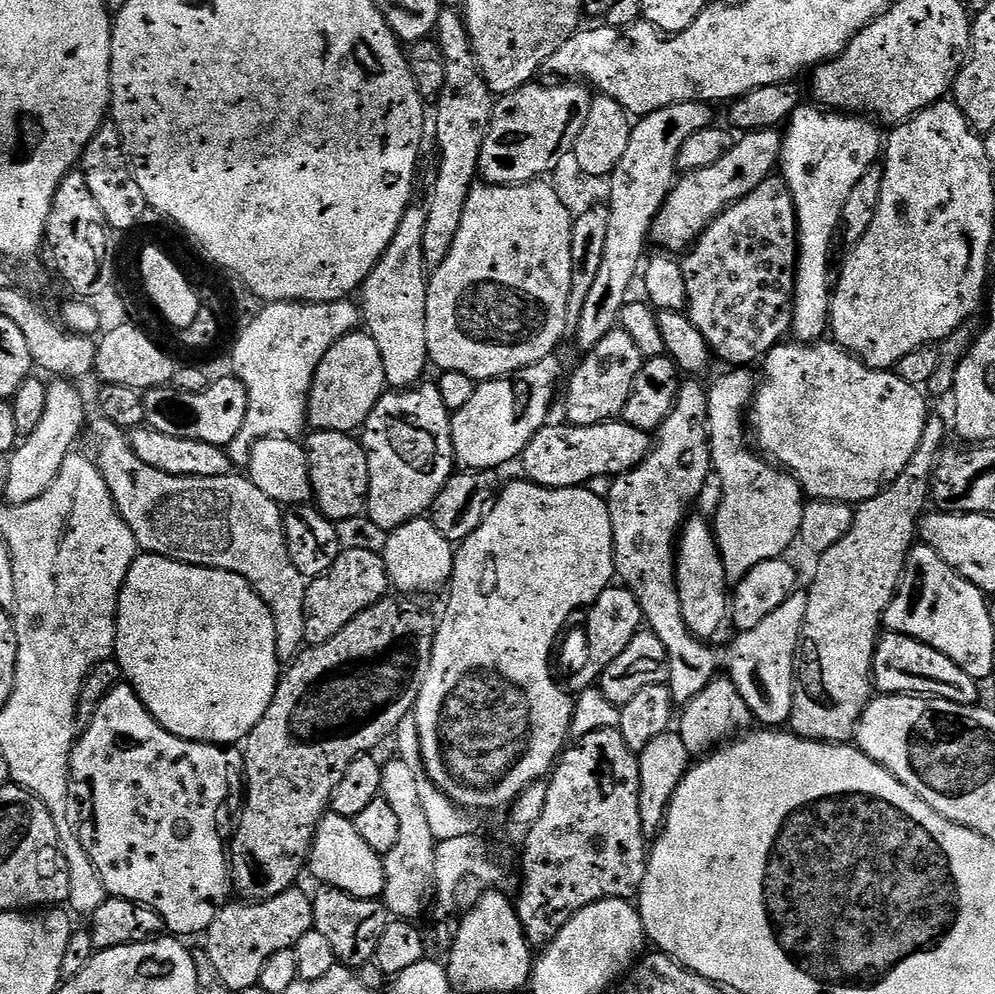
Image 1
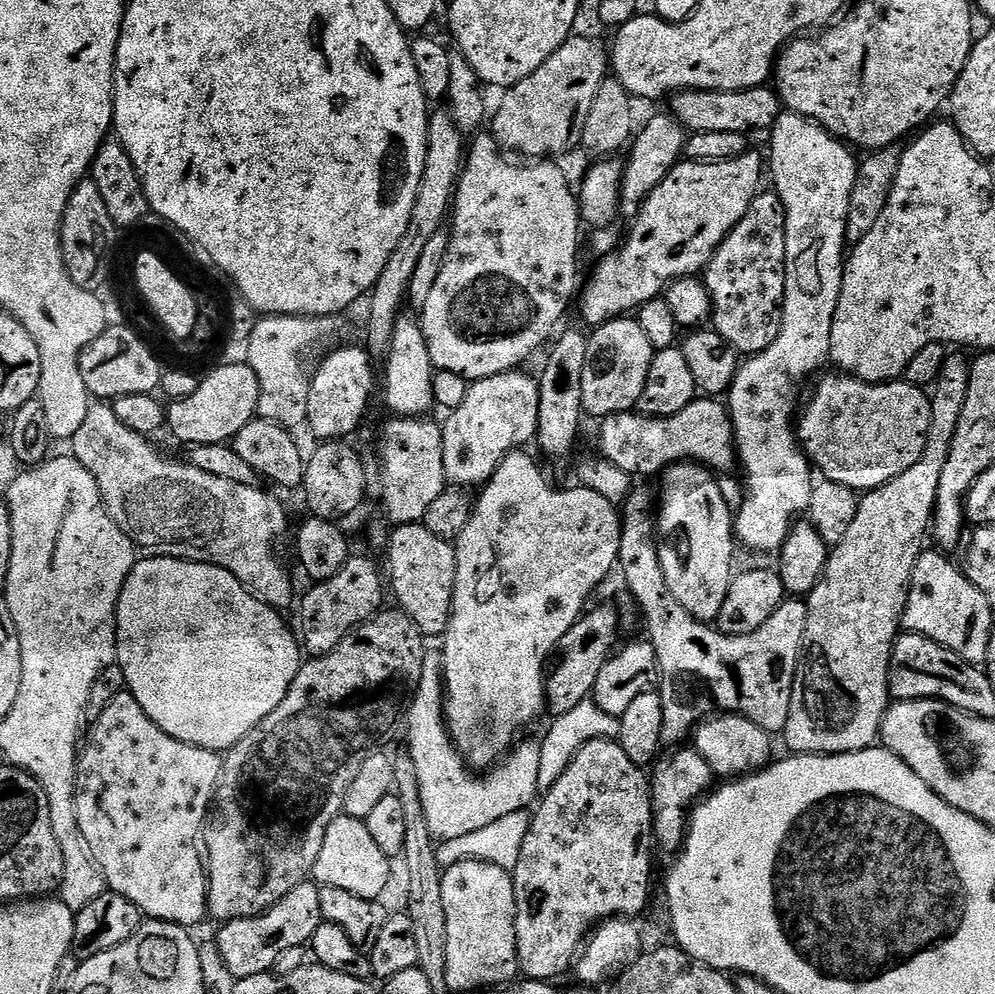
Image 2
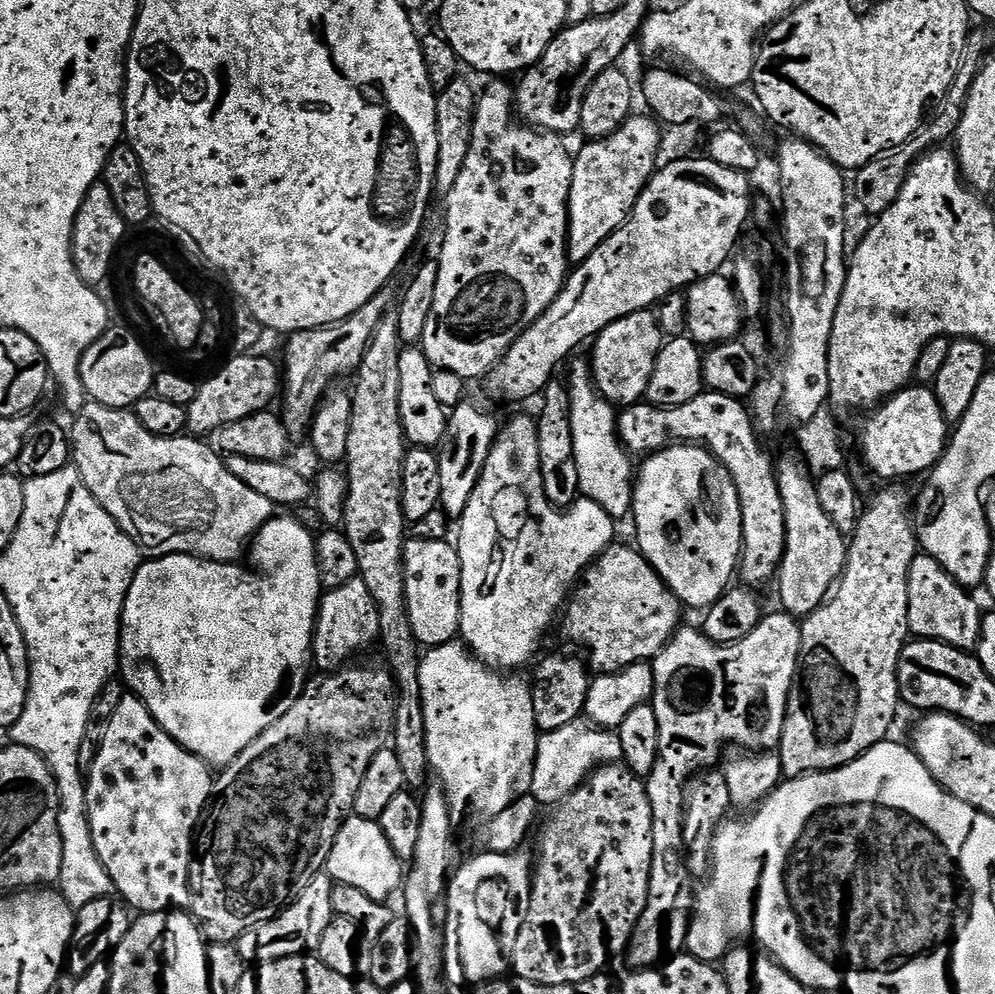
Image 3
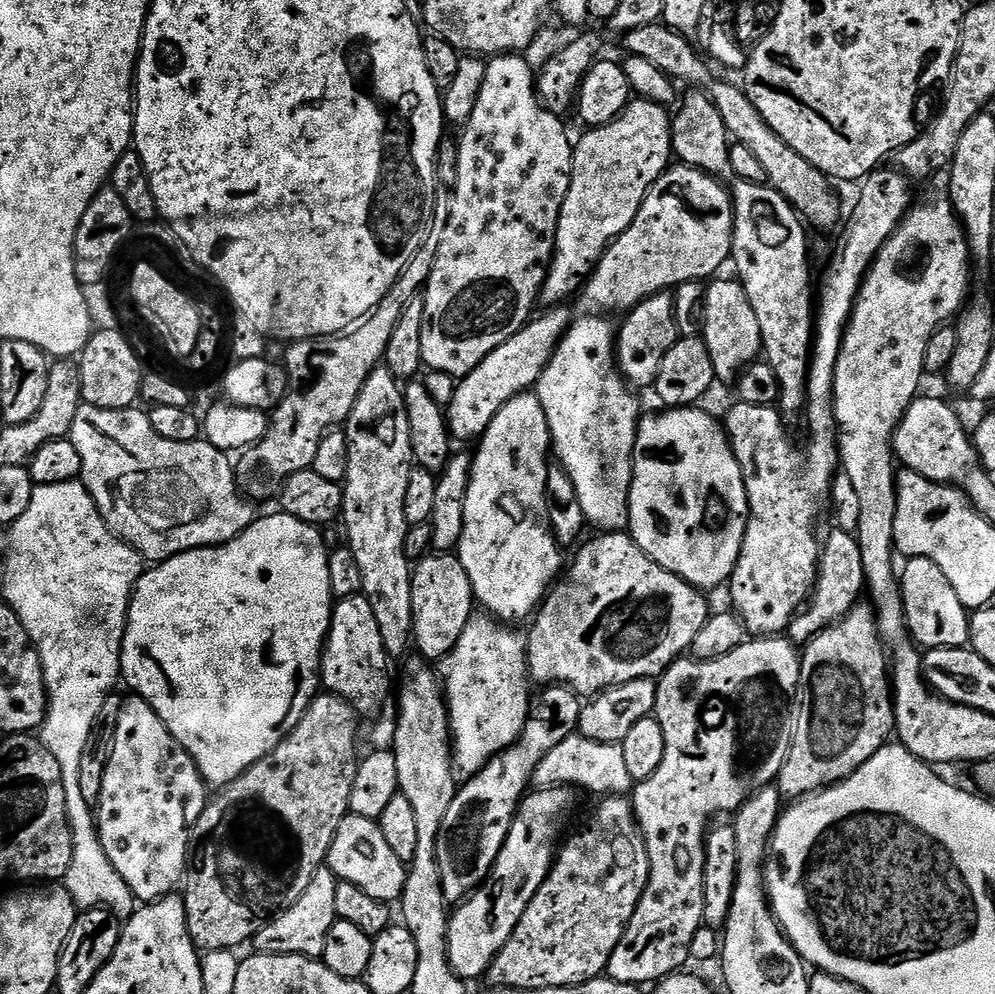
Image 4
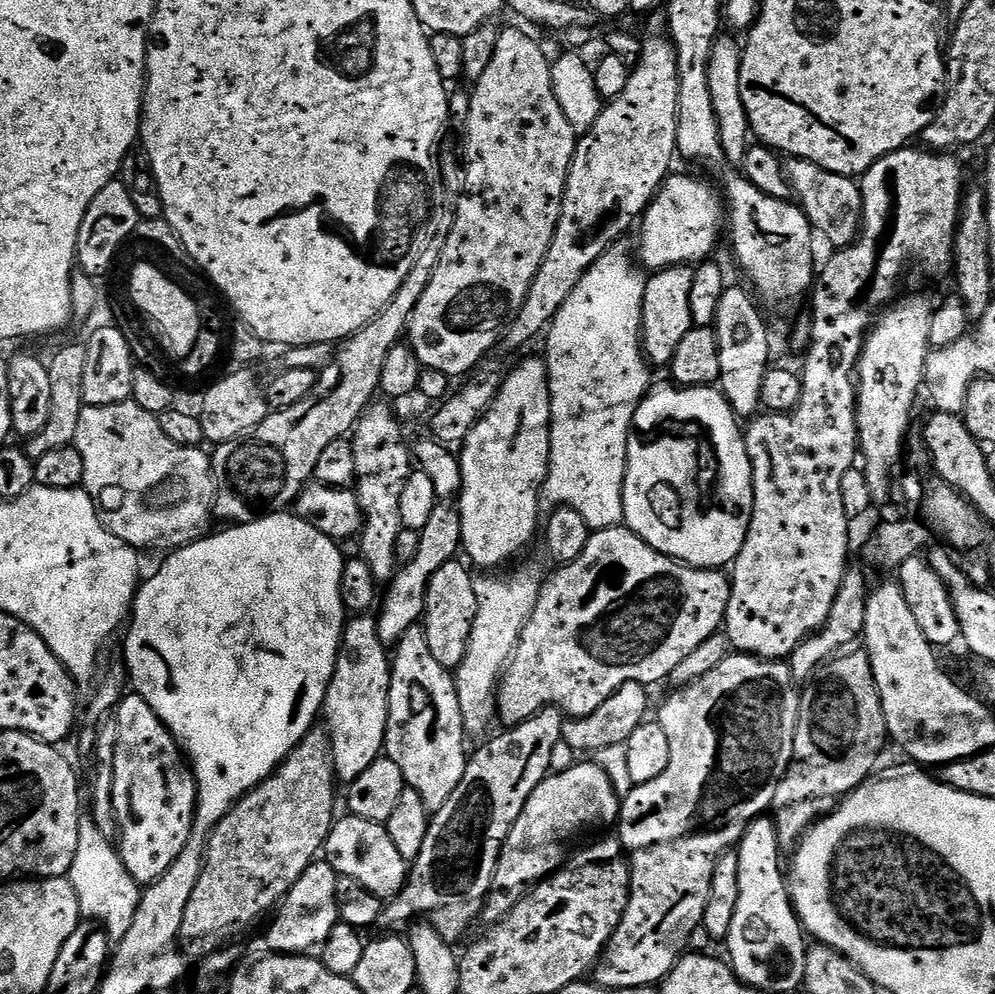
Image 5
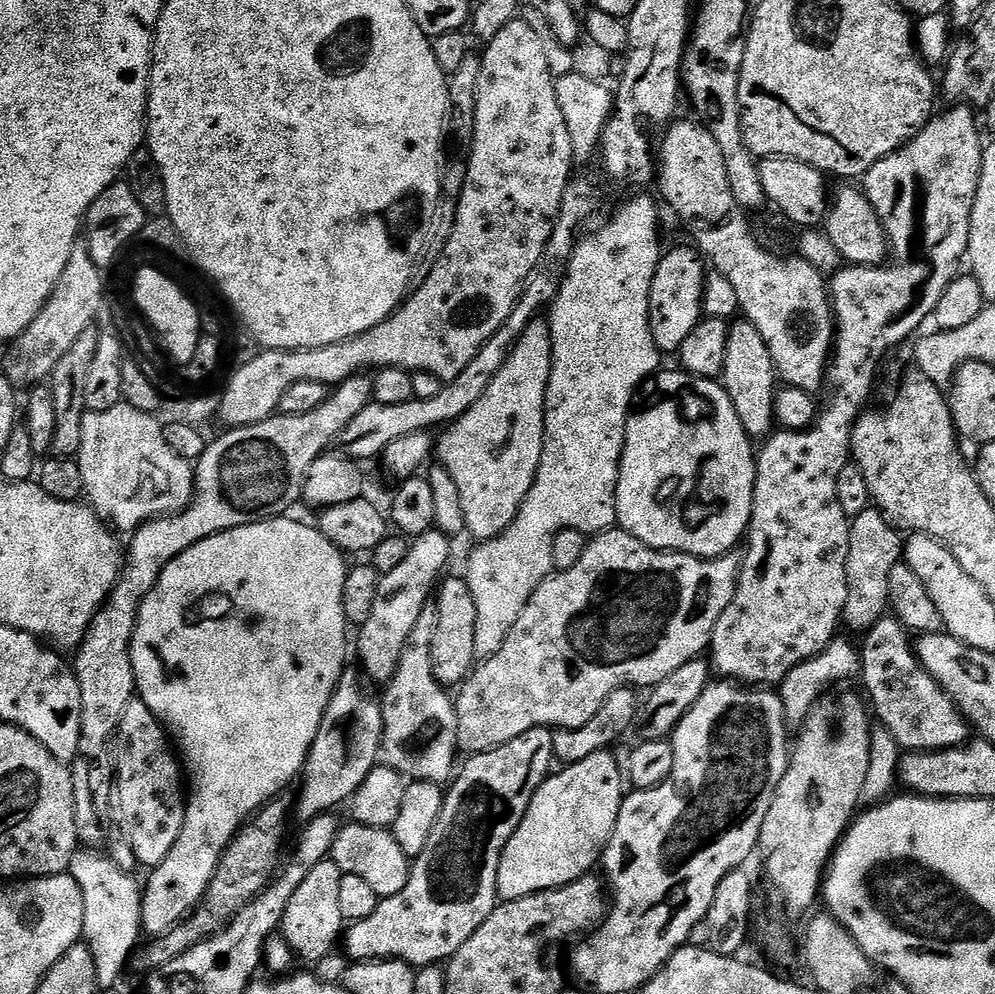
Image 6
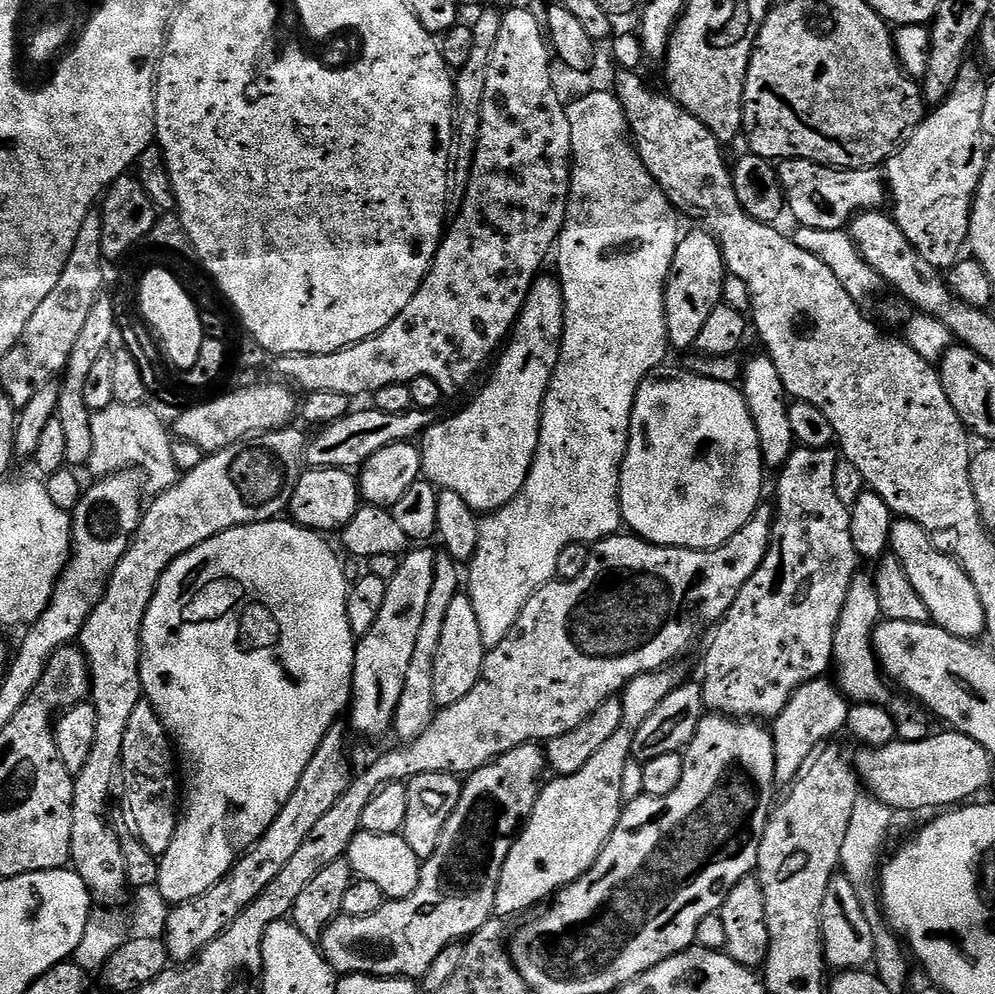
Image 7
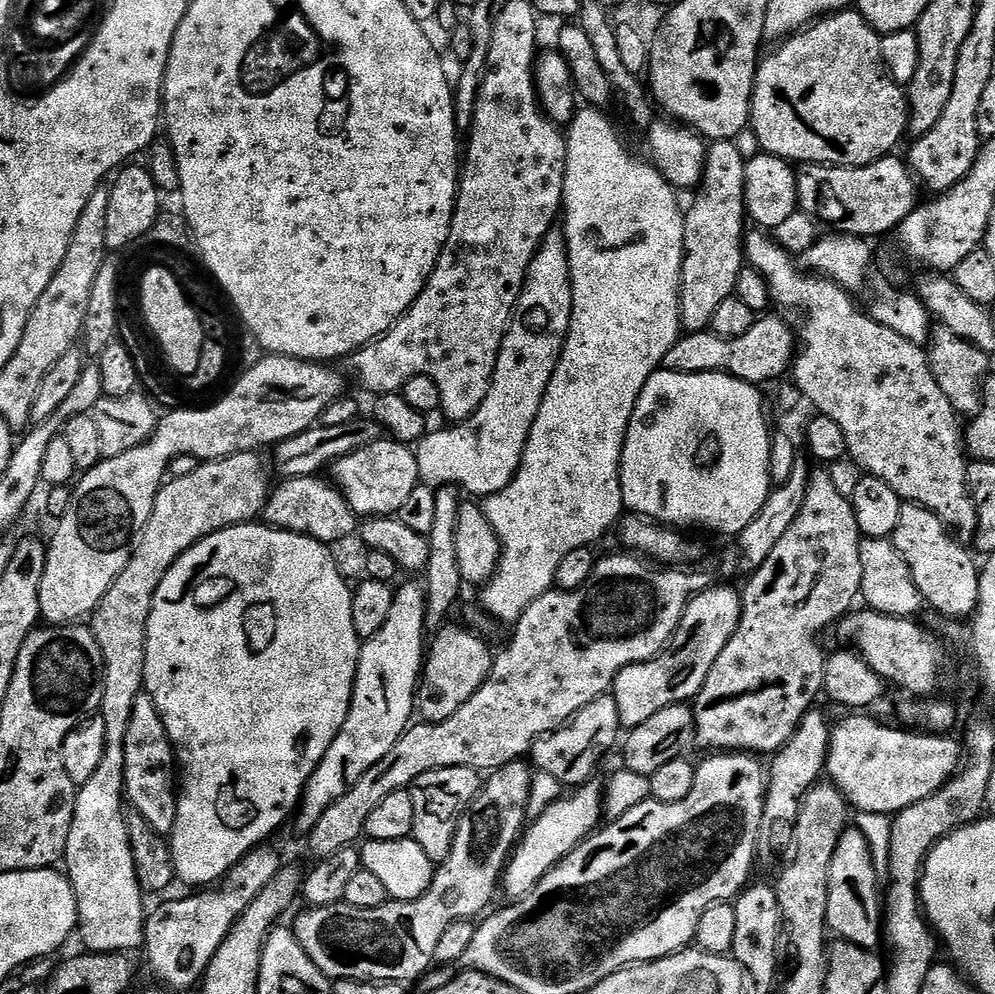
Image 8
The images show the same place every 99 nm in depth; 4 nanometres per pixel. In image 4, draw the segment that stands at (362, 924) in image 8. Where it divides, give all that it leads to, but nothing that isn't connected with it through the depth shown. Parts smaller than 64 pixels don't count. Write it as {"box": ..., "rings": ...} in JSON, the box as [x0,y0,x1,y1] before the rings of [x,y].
{"box":[436,684,582,901],"rings":[[[562,684],[544,686],[539,691],[531,697],[528,721],[520,737],[506,751],[486,762],[481,772],[475,772],[457,787],[454,802],[450,802],[450,810],[446,810],[446,818],[442,818],[436,861],[440,864],[445,901],[467,900],[484,879],[492,875],[494,862],[506,842],[520,801],[529,791],[538,762],[542,762],[558,742],[567,740],[579,729],[582,700],[577,693]]]}

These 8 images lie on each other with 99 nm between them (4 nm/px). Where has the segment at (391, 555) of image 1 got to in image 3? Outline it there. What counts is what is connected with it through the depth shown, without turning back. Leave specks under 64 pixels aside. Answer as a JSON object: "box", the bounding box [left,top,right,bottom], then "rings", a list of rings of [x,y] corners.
{"box":[404,538,462,648],"rings":[[[408,538],[404,541],[404,597],[417,645],[437,648],[460,636],[462,566],[455,543]]]}

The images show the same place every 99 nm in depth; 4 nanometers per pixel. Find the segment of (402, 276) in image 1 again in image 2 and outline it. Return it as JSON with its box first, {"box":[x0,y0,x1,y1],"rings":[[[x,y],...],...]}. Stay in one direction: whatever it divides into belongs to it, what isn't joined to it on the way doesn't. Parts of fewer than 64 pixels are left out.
{"box":[382,314,436,418],"rings":[[[404,314],[397,320],[390,350],[382,367],[384,367],[384,400],[388,403],[393,417],[424,418],[431,413],[428,411],[436,408],[430,346],[426,342],[419,319],[411,320],[408,314]]]}

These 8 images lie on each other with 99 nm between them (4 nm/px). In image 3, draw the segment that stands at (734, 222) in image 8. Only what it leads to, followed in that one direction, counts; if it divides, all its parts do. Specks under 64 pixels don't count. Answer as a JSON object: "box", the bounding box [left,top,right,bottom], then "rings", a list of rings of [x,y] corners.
{"box":[590,310,666,406],"rings":[[[652,310],[635,312],[618,322],[610,322],[596,336],[591,345],[590,371],[597,392],[613,406],[639,404],[647,397],[650,374],[654,374],[654,362],[662,350],[666,337]]]}

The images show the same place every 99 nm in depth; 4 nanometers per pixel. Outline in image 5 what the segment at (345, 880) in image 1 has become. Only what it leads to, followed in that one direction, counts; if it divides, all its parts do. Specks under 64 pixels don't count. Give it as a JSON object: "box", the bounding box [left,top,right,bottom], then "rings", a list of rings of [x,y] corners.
{"box":[322,815,409,898],"rings":[[[345,815],[345,820],[337,819],[333,823],[327,842],[322,849],[323,859],[335,870],[337,876],[354,878],[366,890],[370,890],[381,898],[397,896],[408,879],[409,861],[398,854],[394,842],[390,842],[390,834],[383,824],[366,822],[366,818]]]}

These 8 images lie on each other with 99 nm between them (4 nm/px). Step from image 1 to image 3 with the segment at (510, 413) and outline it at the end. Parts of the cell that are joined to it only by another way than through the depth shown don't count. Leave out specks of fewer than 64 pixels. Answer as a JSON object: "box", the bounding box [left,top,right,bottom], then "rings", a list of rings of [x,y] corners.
{"box":[436,402,498,518],"rings":[[[465,402],[451,409],[446,434],[436,452],[438,475],[442,485],[440,507],[449,518],[458,518],[466,510],[470,494],[474,494],[474,486],[478,486],[478,478],[486,466],[486,458],[490,458],[497,431],[498,423],[496,424],[495,418],[490,413],[483,412],[476,404]]]}

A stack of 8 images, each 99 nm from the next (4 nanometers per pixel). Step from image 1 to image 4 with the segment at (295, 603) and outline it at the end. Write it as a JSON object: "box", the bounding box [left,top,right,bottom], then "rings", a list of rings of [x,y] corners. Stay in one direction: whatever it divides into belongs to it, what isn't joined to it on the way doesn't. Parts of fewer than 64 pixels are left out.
{"box":[70,403,258,562],"rings":[[[81,403],[70,433],[70,439],[74,442],[74,446],[78,446],[78,454],[82,458],[82,470],[80,471],[82,483],[88,493],[92,495],[96,509],[100,512],[100,517],[106,522],[108,529],[136,549],[145,561],[152,560],[148,562],[163,562],[180,552],[189,552],[195,548],[215,548],[218,544],[230,542],[238,534],[242,534],[248,529],[253,520],[257,519],[258,512],[252,509],[254,507],[253,501],[240,491],[240,485],[236,483],[236,470],[229,453],[218,451],[214,445],[209,444],[203,438],[194,442],[170,442],[168,439],[154,434],[154,426],[150,426],[148,412],[144,410],[139,412],[138,409],[139,407],[133,406],[122,410],[102,410],[98,406]]]}

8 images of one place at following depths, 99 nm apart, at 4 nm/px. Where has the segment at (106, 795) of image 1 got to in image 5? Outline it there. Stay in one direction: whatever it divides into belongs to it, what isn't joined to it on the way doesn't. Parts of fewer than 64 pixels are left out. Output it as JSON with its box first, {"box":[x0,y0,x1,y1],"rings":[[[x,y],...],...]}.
{"box":[112,694,196,886],"rings":[[[135,694],[125,695],[115,710],[114,719],[117,726],[117,744],[113,758],[112,809],[118,825],[118,851],[126,870],[130,870],[130,878],[134,878],[137,884],[141,886],[147,886],[153,884],[158,878],[162,878],[162,874],[166,874],[166,870],[170,870],[170,866],[174,866],[178,854],[182,854],[182,850],[188,845],[188,839],[192,836],[192,823],[196,821],[196,777],[192,775],[189,761],[180,745],[169,732],[168,727],[160,721],[158,714],[154,714],[154,710],[150,710],[148,703],[140,696]]]}

